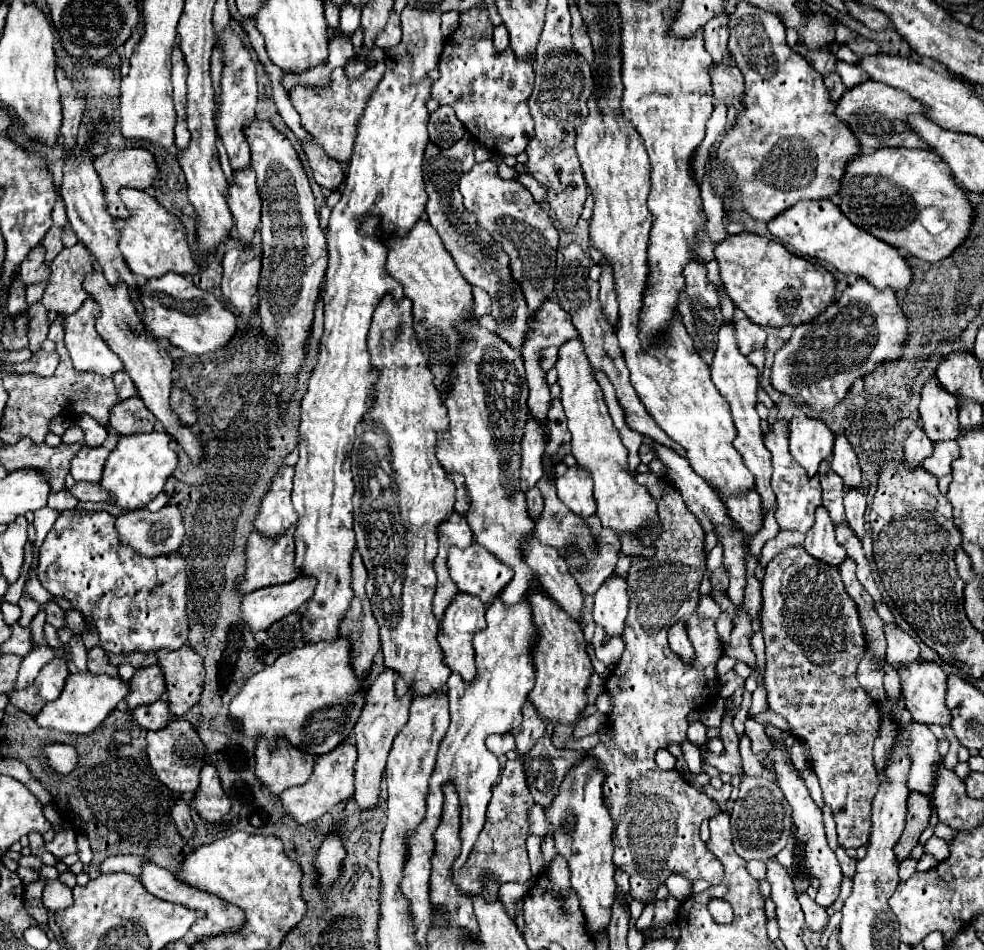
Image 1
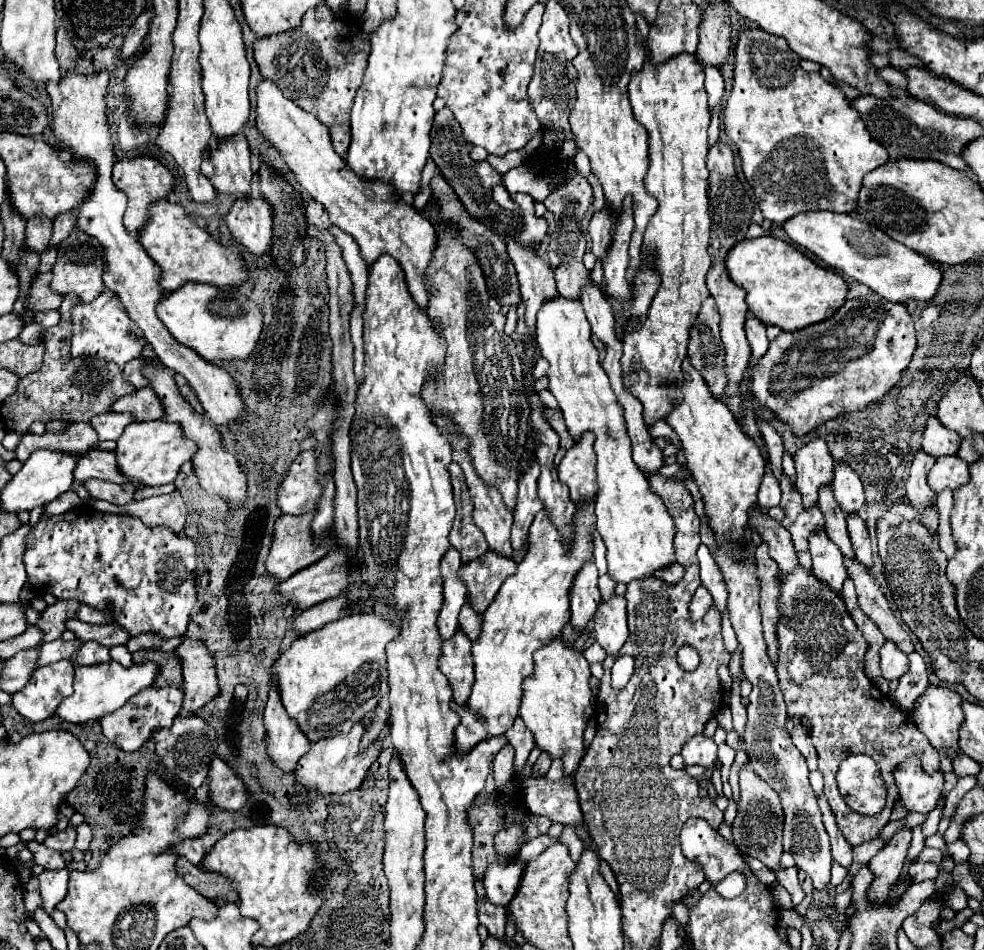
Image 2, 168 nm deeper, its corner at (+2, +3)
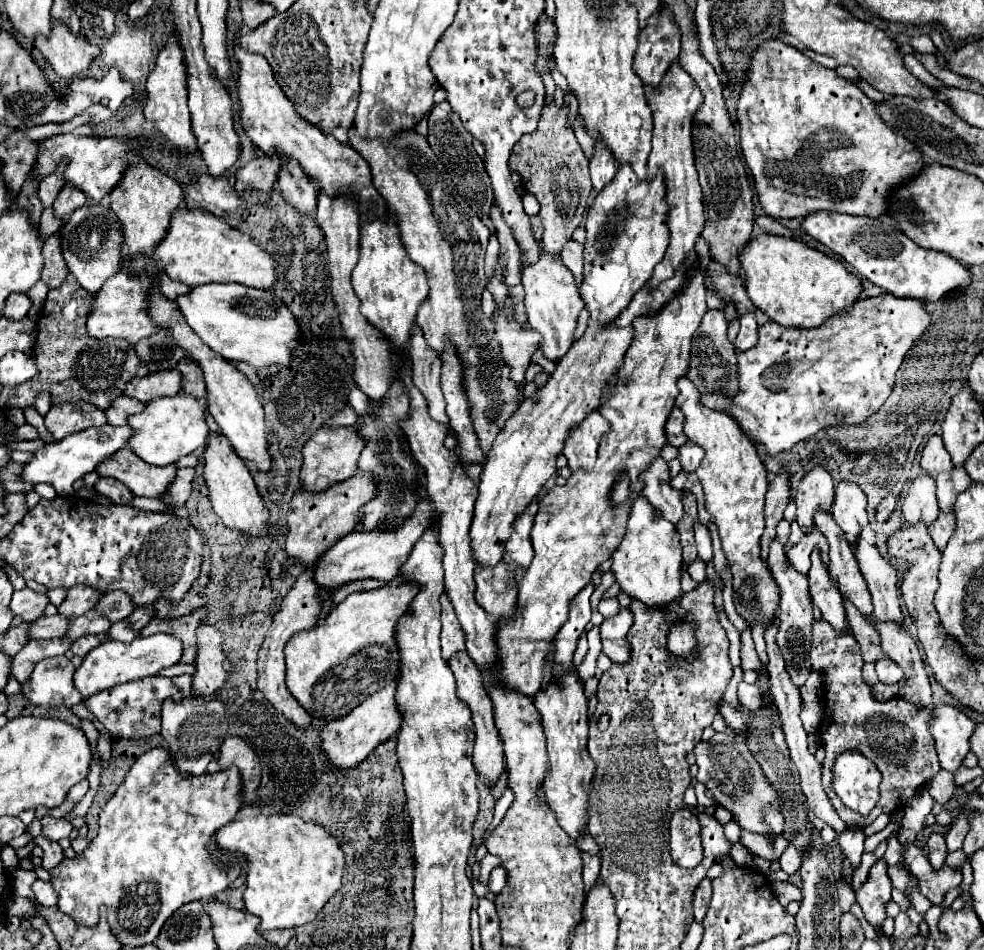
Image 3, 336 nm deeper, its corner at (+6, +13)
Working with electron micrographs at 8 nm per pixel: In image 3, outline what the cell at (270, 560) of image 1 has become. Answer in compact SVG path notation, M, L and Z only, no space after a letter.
M357 472L353 478L339 482L323 492L309 494L307 490L301 490L293 496L291 508L287 512L289 522L289 534L287 534L287 554L295 560L301 560L303 564L317 562L327 548L331 548L337 540L341 540L345 534L353 532L357 522L361 522L361 506L369 502L369 498L377 496L377 484L369 474Z

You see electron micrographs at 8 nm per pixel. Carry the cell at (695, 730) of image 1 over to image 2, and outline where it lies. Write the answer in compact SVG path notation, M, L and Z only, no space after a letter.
M697 734L685 742L681 756L685 760L685 766L701 764L705 768L711 768L717 762L717 744L713 738L707 738L705 734Z

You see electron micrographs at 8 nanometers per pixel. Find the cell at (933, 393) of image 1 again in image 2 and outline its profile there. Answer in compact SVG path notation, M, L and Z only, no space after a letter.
M935 414L927 416L927 426L923 430L923 442L921 448L931 456L943 456L943 454L955 454L961 444L961 436L957 432L945 428Z

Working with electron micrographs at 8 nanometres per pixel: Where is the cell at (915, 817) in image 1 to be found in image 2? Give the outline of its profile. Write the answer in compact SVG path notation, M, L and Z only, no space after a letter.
M903 826L895 836L871 858L869 868L875 872L873 886L869 890L869 900L871 902L885 902L889 886L899 878L907 850L911 844L911 830L909 826Z

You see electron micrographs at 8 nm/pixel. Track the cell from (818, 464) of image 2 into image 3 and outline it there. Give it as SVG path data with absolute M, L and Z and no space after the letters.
M815 466L811 472L805 474L805 478L799 482L799 488L795 494L797 524L801 526L803 532L809 534L813 530L815 512L831 510L833 496L835 496L833 478L827 470L823 470L821 466Z

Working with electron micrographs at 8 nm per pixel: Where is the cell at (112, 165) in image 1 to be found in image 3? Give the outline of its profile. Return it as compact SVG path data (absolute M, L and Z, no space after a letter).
M141 162L141 164L131 166L125 172L121 186L117 186L109 194L109 198L111 198L111 210L119 216L123 230L125 230L127 254L129 256L133 256L133 254L149 254L151 256L155 252L157 244L163 240L173 212L183 202L183 190L175 180L161 174L157 168Z

